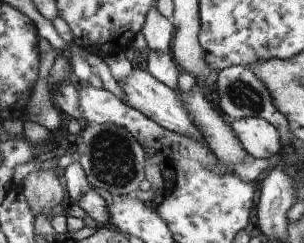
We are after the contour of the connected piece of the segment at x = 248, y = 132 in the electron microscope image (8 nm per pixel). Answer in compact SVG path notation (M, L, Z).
M246 117L232 120L231 125L254 158L272 158L284 149L280 130L269 120Z

